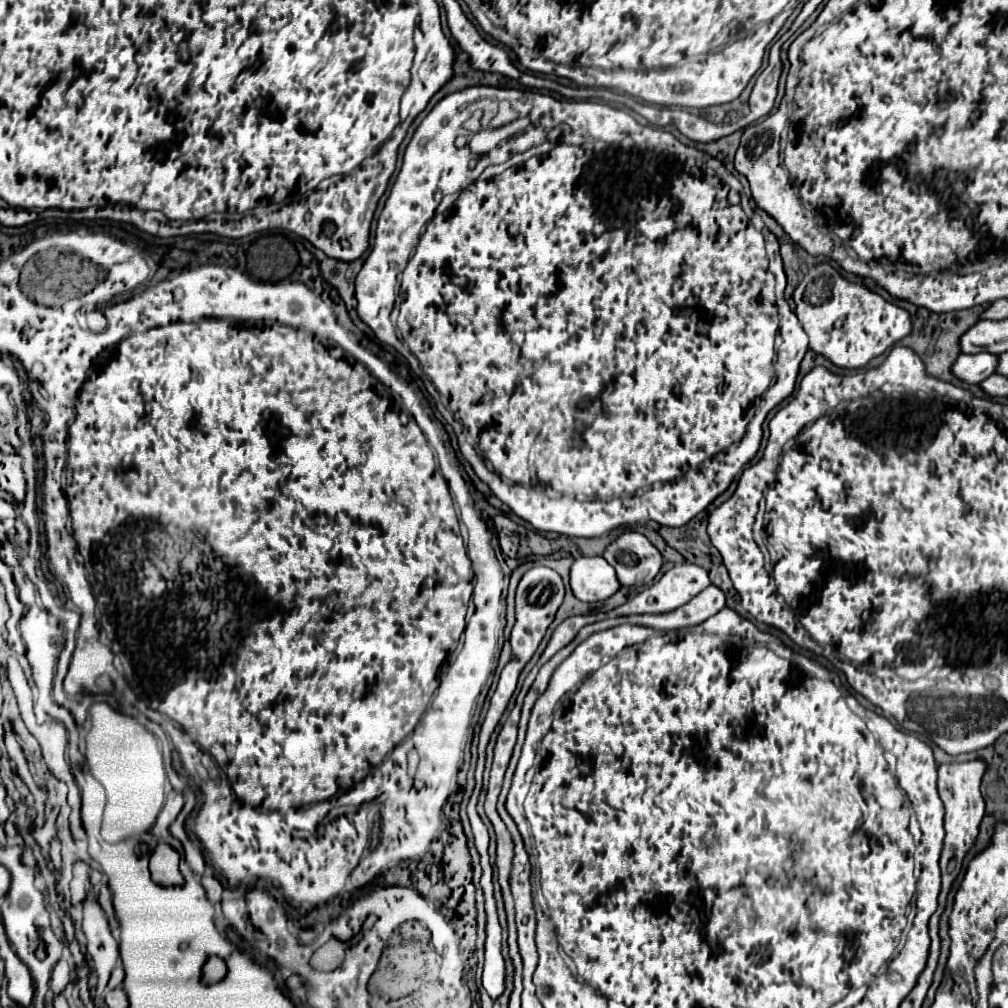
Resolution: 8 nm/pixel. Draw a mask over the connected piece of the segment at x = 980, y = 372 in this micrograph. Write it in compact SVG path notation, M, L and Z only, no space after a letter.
M976 353L960 355L952 365L952 373L966 383L982 383L998 367L998 355L994 353Z

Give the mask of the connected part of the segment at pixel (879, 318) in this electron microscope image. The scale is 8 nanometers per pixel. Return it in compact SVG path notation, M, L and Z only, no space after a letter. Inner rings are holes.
M814 265L794 291L796 315L810 337L810 349L828 357L842 369L860 369L870 359L882 355L896 341L912 331L910 313L878 293L872 293L864 283L852 283L842 277L832 265ZM844 317L844 327L832 331L834 323Z

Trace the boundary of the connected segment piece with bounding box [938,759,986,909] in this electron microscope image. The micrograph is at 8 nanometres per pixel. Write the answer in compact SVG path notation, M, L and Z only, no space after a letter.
M976 759L976 761L966 761L966 763L950 763L950 765L938 765L938 793L944 803L946 815L944 815L944 847L940 855L940 869L942 869L942 893L940 893L940 909L946 903L946 895L952 887L952 881L962 869L962 859L966 851L972 847L976 835L978 835L978 825L984 815L984 799L980 795L980 779L986 771L986 763Z

